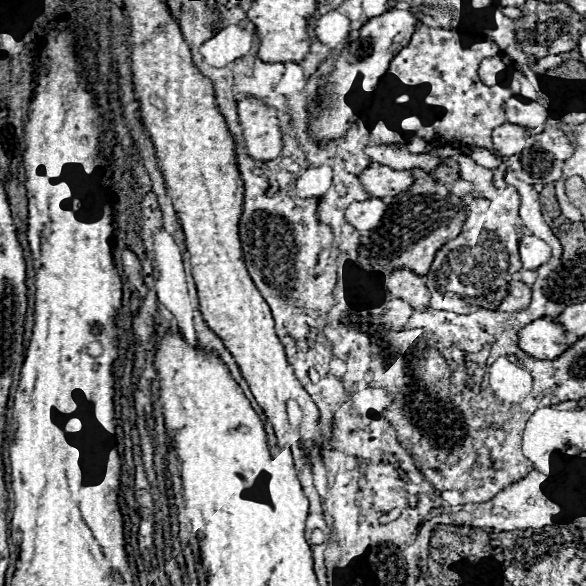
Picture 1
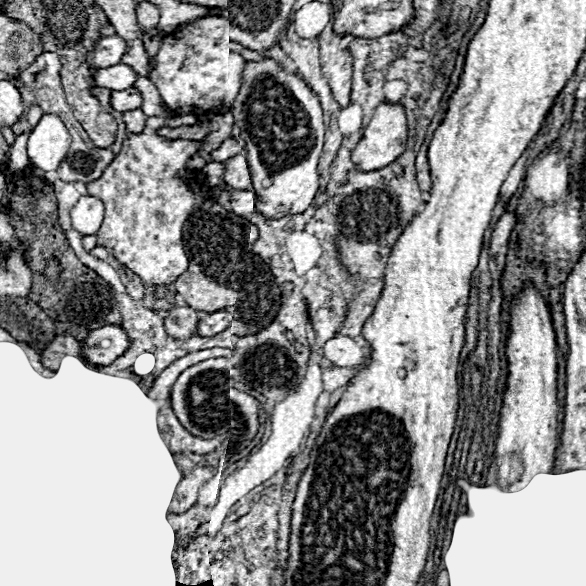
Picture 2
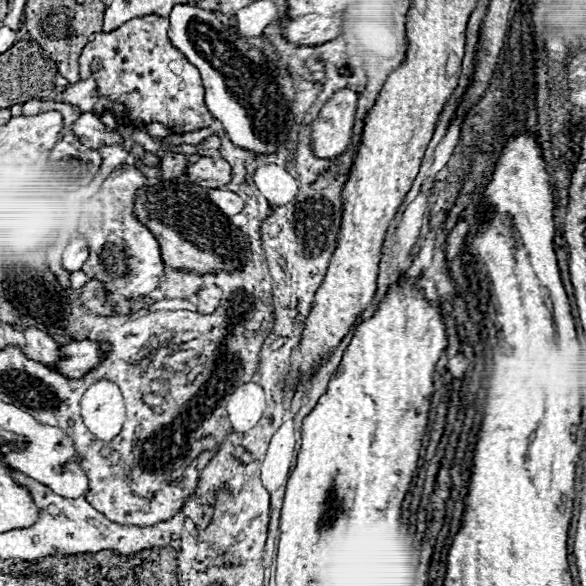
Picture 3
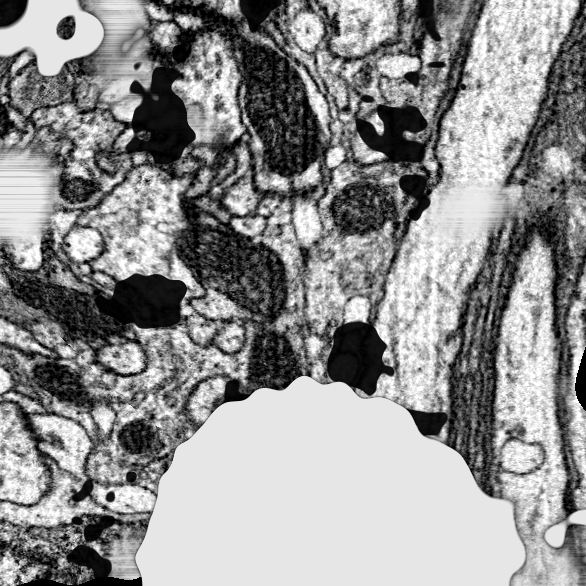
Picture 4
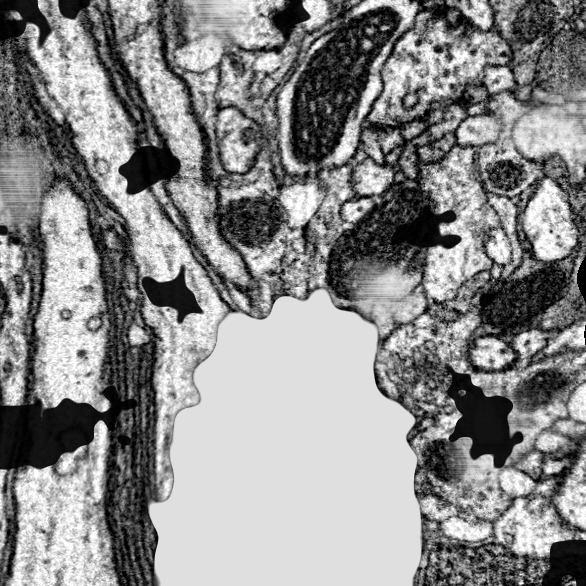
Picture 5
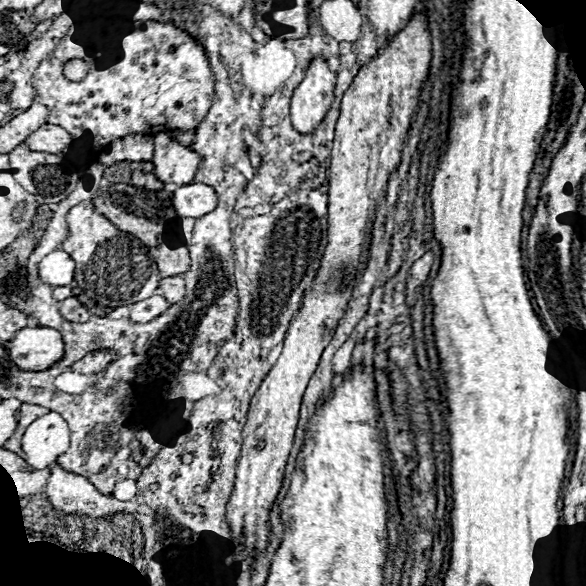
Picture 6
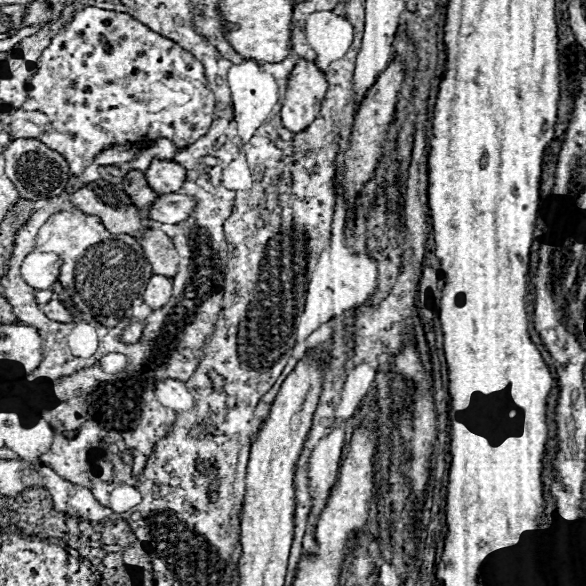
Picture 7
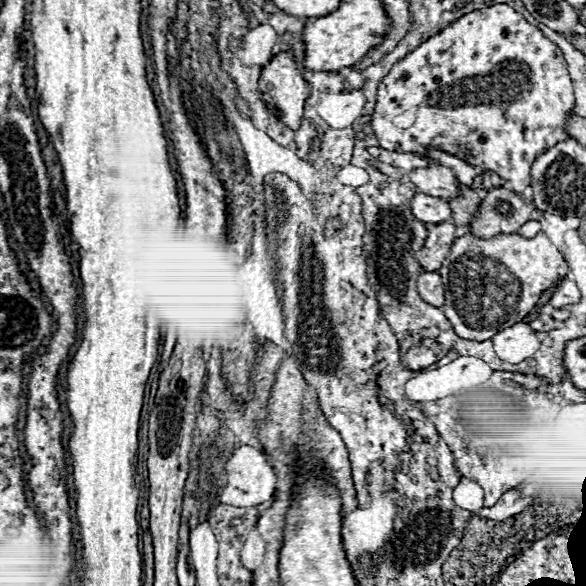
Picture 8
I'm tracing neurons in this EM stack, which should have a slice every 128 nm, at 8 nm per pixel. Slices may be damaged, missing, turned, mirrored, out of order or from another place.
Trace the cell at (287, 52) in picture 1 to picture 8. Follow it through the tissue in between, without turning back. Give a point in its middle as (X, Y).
(336, 42)

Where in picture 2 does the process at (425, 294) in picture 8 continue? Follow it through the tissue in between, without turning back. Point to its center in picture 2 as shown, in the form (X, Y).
(214, 324)

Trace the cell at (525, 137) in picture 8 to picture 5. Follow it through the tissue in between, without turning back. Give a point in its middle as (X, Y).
(439, 61)

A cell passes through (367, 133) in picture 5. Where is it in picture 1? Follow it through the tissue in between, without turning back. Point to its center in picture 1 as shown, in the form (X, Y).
(395, 155)

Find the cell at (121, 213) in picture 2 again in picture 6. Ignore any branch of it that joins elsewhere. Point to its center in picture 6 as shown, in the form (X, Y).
(113, 268)

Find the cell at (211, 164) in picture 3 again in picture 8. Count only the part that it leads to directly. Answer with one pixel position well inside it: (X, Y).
(434, 182)

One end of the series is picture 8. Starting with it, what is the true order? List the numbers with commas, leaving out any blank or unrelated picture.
8, 7, 6, 1, 3, 5, 4, 2

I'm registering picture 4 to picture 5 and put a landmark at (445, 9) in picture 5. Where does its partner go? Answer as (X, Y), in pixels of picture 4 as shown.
(169, 26)

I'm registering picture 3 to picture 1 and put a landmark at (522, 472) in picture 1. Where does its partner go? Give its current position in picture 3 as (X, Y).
(90, 491)

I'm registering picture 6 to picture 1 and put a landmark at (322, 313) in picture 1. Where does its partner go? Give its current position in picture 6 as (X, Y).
(254, 290)

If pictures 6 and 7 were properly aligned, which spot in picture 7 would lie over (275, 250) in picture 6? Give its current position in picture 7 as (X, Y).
(278, 259)

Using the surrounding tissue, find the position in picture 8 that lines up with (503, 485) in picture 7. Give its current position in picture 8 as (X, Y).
(94, 483)

